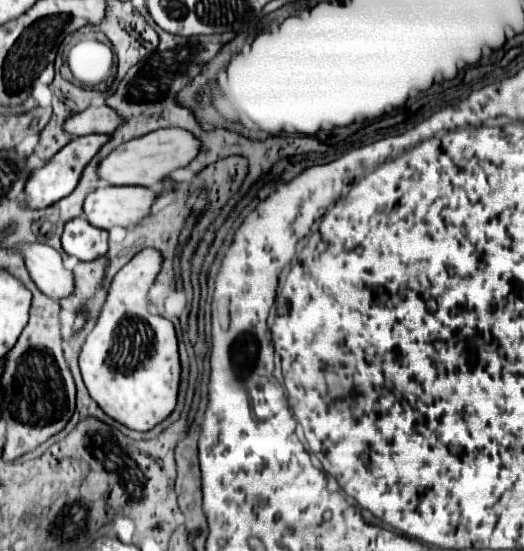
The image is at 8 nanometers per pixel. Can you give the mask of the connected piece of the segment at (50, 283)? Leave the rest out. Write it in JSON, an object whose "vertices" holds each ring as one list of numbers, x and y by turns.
{"vertices":[[40,243,18,245,16,249,22,251,28,271,42,293,54,299,64,299,72,295,74,273,64,267,58,251,54,251,48,245,40,245]]}

